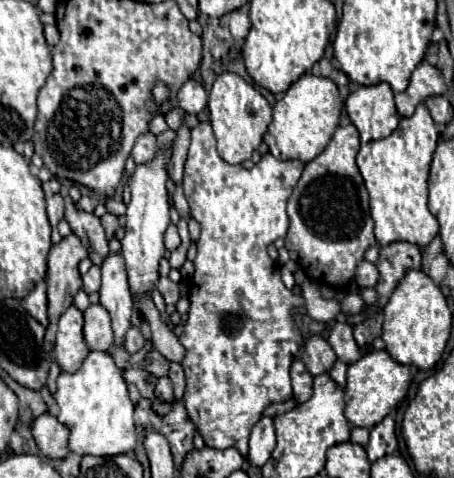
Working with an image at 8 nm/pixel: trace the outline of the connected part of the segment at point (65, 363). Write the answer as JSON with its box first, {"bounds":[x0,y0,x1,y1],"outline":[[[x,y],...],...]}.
{"bounds":[54,306,88,374],"outline":[[[70,306],[58,322],[54,356],[62,372],[74,374],[84,358],[88,356],[88,348],[82,336],[82,312],[76,306]]]}

